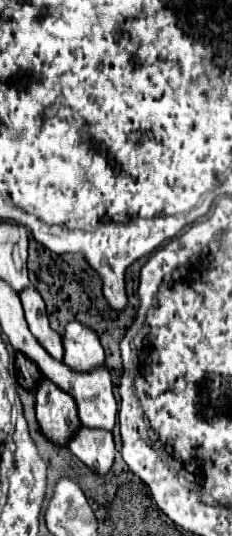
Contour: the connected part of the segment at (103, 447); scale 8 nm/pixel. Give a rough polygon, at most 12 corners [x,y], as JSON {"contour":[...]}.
{"contour":[[81,427],[69,451],[101,477],[115,461],[113,435]]}

